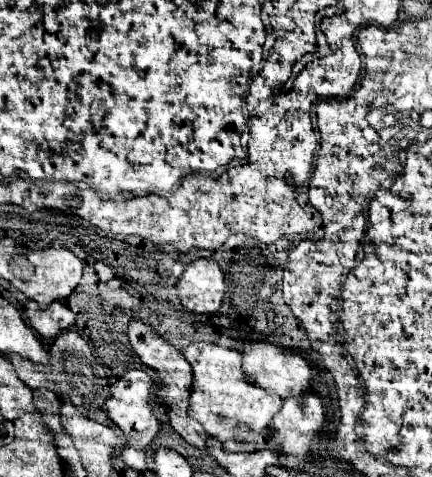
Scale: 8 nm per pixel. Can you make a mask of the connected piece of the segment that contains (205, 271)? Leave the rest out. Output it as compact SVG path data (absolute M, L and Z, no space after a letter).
M194 260L178 280L176 292L184 308L198 314L214 314L220 310L226 292L224 272L212 260Z

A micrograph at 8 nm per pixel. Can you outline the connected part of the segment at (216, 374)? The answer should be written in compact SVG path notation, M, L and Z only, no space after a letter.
M198 342L186 346L182 354L190 362L194 374L188 414L204 426L208 436L214 436L222 442L222 450L254 452L266 448L266 442L270 438L268 424L282 408L282 398L278 398L276 394L266 394L266 390L246 382L240 368L242 354L238 354L238 350Z

